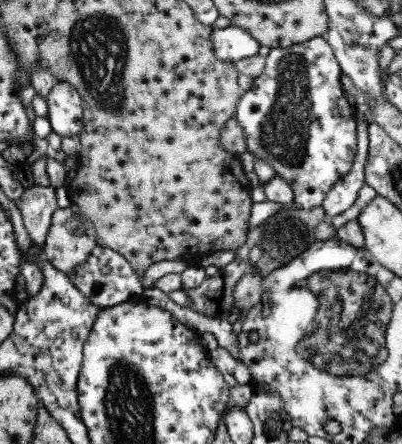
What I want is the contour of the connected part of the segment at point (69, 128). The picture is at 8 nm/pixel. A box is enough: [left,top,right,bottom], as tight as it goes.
[47,81,84,137]

